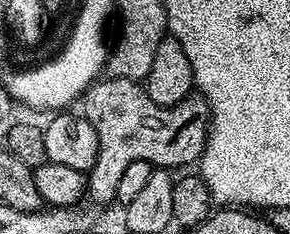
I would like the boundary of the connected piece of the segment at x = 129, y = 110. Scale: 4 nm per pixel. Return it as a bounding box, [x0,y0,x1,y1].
[81,77,210,203]

